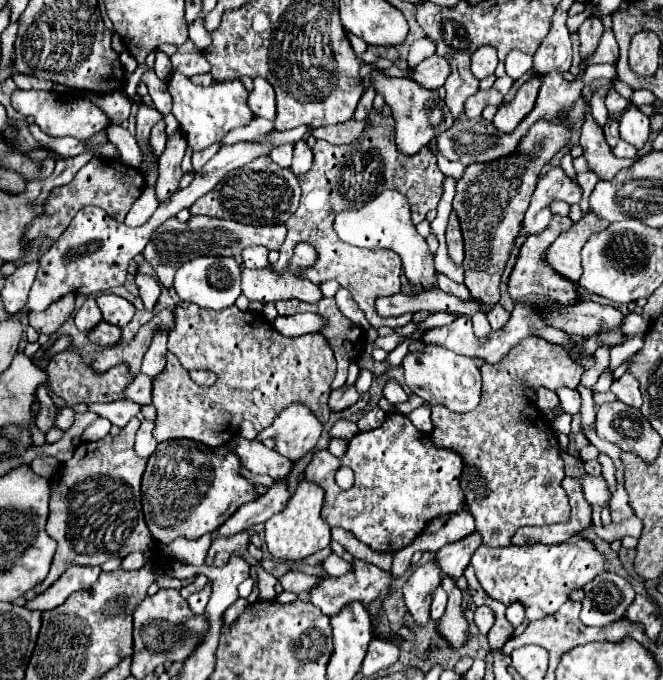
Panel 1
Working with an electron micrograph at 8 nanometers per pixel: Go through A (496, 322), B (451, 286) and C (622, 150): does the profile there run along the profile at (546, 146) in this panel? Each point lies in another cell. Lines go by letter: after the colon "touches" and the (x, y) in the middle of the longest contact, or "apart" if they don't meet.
A: touches (492, 306)
B: touches (467, 288)
C: apart

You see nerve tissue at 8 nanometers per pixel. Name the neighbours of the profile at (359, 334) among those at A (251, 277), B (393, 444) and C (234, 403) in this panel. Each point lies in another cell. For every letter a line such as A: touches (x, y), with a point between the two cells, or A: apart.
A: touches (299, 300)
B: apart
C: touches (333, 356)

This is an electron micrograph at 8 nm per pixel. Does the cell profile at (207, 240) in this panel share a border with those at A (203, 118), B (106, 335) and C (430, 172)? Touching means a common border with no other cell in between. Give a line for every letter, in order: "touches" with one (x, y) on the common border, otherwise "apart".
A: apart
B: apart
C: touches (284, 238)

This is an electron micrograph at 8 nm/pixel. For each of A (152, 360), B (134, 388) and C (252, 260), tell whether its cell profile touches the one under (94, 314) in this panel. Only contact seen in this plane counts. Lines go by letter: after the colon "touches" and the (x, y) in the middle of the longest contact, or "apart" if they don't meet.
A: apart
B: apart
C: apart

